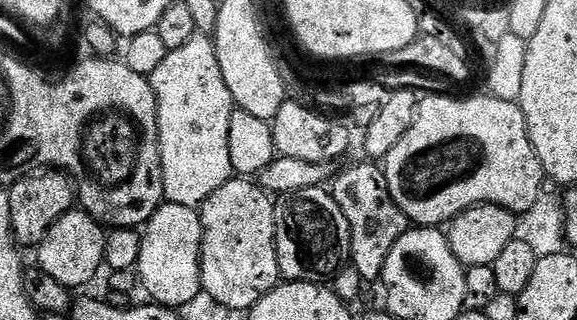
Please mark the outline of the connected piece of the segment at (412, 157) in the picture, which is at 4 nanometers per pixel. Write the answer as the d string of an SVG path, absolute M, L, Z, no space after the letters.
M490 94L472 100L454 100L451 96L426 96L419 101L417 118L409 134L389 150L381 167L389 182L393 202L401 206L415 226L443 226L477 204L492 204L522 214L545 192L545 173L527 133L525 114L514 100L502 100Z

